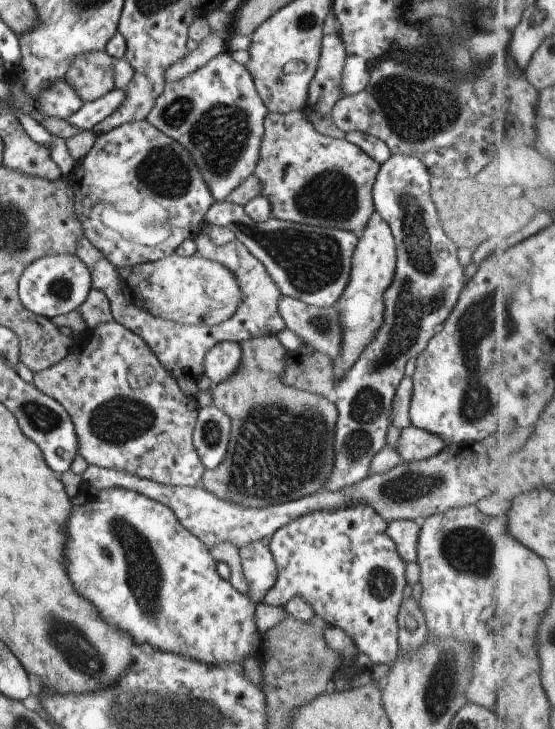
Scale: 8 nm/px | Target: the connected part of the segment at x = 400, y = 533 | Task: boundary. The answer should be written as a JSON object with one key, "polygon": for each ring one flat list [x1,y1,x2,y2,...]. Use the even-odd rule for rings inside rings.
{"polygon":[[399,519,388,523,386,534,392,538,405,565,417,560,419,530,420,522,412,520]]}

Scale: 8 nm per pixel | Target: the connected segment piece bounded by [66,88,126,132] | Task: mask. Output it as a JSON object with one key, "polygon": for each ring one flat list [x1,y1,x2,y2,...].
{"polygon":[[118,88,108,92,105,96,94,101,86,101,82,104,80,110,76,110,72,116,68,116,66,120,73,127,76,126,82,132,92,131,98,122,102,122,104,118,108,118,116,108,122,106,122,102,126,100,126,92,124,89]]}

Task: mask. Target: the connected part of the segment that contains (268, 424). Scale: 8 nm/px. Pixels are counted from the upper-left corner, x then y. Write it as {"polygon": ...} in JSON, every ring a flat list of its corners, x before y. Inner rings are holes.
{"polygon":[[276,335,256,336,240,342,240,366,226,380,213,386,213,405,231,418,230,444,224,462,216,470,204,469,200,487,207,492,250,508,263,508,301,500,324,489,326,478,334,468,334,434,338,408,328,398,290,388,282,380,287,350]]}

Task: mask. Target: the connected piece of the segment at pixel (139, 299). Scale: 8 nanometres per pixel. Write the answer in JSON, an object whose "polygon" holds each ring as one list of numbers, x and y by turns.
{"polygon":[[198,252,186,257,173,253,168,258,134,268,117,268,117,272,122,282,121,295,131,304,152,316,179,324,218,325,230,320,244,300,236,276,224,264,208,260]]}

